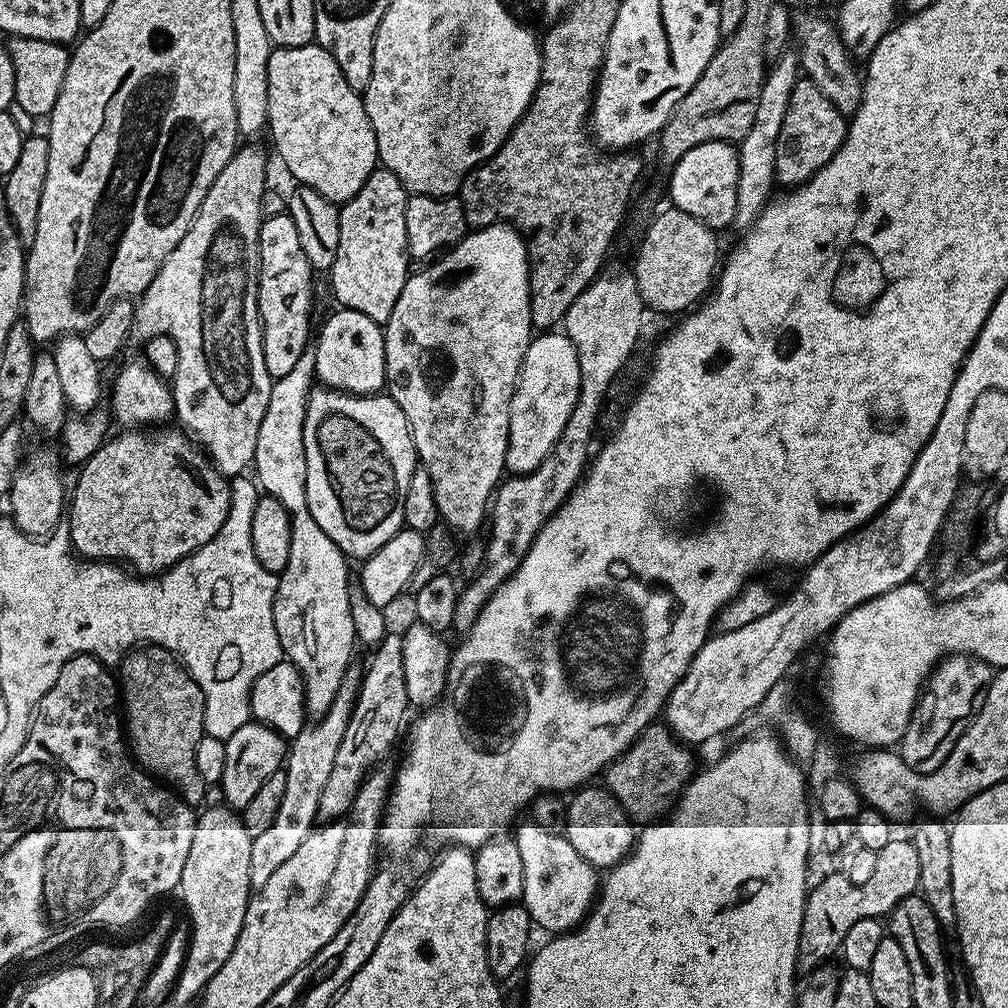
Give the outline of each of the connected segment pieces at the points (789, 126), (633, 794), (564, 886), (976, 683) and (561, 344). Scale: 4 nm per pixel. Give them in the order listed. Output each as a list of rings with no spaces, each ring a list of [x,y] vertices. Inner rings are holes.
[[[801,78],[794,86],[794,94],[790,94],[790,106],[786,110],[786,119],[782,121],[782,134],[778,134],[778,150],[774,158],[776,179],[784,186],[804,184],[842,146],[844,135],[848,132],[848,120],[814,82]]]
[[[653,722],[613,764],[608,765],[602,780],[629,820],[640,826],[650,824],[667,817],[676,807],[680,793],[694,775],[692,752],[689,745],[676,739],[667,723]]]
[[[531,822],[519,824],[515,825],[514,839],[518,842],[518,854],[522,854],[522,903],[530,914],[533,925],[537,929],[545,928],[548,934],[563,934],[579,928],[598,899],[597,869],[590,862],[586,862],[586,858],[582,858],[578,850],[574,850],[567,836],[559,831],[552,831]]]
[[[967,654],[945,656],[933,668],[924,682],[910,722],[905,724],[904,734],[898,740],[898,751],[906,766],[915,772],[932,772],[946,762],[950,750],[954,750],[958,738],[962,738],[969,722],[983,706],[993,675],[991,664]]]
[[[548,330],[529,344],[510,402],[510,426],[505,469],[513,476],[525,475],[541,465],[554,448],[579,396],[578,355],[571,340],[560,330]]]

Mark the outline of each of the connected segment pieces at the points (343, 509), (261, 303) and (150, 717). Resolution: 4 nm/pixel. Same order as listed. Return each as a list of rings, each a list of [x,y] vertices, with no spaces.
[[[313,387],[306,406],[304,454],[310,514],[345,556],[363,562],[404,527],[402,502],[418,457],[406,414],[391,396],[350,396]]]
[[[287,211],[276,217],[261,219],[258,230],[258,259],[260,269],[256,301],[262,330],[262,358],[266,358],[266,370],[275,381],[290,373],[302,352],[309,346],[310,337],[314,332],[314,324],[312,328],[314,269],[306,254],[302,254],[302,241],[298,239],[298,229]]]
[[[145,643],[133,648],[120,661],[118,688],[122,693],[126,744],[136,763],[149,776],[175,792],[185,804],[203,805],[206,785],[194,759],[198,742],[202,742],[206,734],[204,695],[198,682],[194,682],[187,668],[171,652]]]

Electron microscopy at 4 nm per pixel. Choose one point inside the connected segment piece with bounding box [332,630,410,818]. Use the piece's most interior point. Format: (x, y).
(380, 705)

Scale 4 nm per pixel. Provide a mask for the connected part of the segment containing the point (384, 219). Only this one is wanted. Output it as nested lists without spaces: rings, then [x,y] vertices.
[[[377,166],[362,182],[362,190],[354,194],[340,208],[340,233],[338,234],[338,258],[334,258],[334,266],[330,270],[332,276],[332,292],[336,295],[336,304],[342,308],[358,310],[358,314],[366,314],[374,318],[374,322],[384,325],[394,310],[394,302],[398,302],[398,294],[402,294],[402,286],[406,286],[410,275],[410,257],[408,239],[406,238],[406,202],[410,193],[390,169]]]

